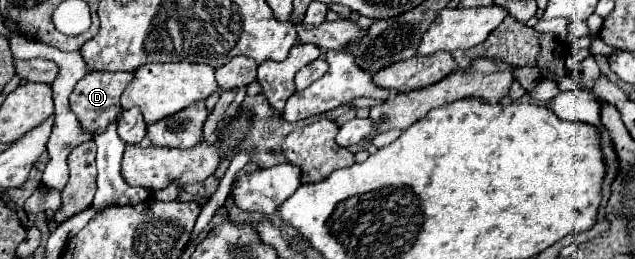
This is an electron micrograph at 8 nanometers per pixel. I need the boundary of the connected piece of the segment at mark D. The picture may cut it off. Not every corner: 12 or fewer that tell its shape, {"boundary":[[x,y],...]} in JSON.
{"boundary":[[89,72],[69,104],[97,136],[121,114],[131,72]]}

